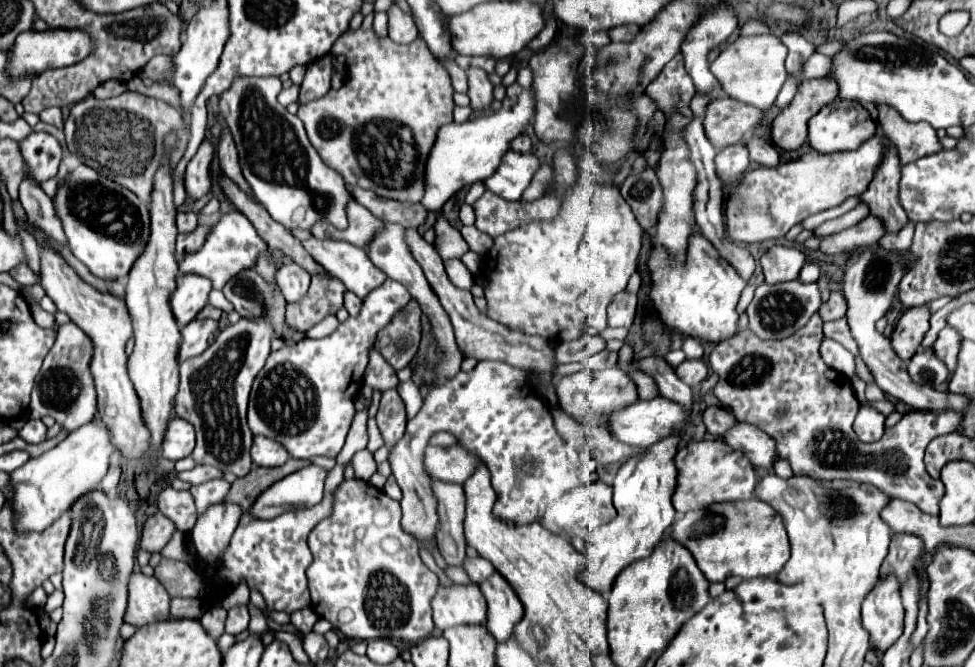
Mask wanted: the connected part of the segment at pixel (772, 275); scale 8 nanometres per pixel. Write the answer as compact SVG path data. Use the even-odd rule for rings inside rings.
M771 246L761 256L761 268L767 284L795 280L805 264L805 252L795 246Z

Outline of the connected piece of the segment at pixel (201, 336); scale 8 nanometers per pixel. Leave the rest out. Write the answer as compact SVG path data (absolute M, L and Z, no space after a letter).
M193 320L187 326L181 328L181 348L179 348L179 360L187 360L191 356L197 356L207 350L207 338L219 330L217 320Z

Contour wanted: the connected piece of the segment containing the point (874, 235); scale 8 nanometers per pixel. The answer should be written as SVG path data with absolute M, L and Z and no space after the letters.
M869 214L865 220L861 220L859 224L839 232L839 234L831 234L821 242L821 252L825 254L845 254L845 252L853 252L857 248L863 246L871 246L873 242L877 242L881 236L885 234L885 224L881 218Z

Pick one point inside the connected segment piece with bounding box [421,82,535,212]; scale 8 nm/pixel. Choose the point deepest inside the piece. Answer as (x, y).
(463, 154)

